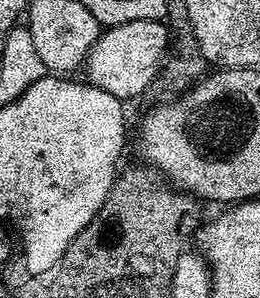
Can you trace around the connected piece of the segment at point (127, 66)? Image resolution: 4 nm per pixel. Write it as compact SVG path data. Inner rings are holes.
M136 20L135 22L123 22L106 27L101 33L101 37L95 42L95 46L89 51L83 65L83 72L86 72L88 83L97 88L107 90L115 98L123 102L129 102L132 96L141 96L148 90L157 79L165 57L171 47L171 32L160 20Z

